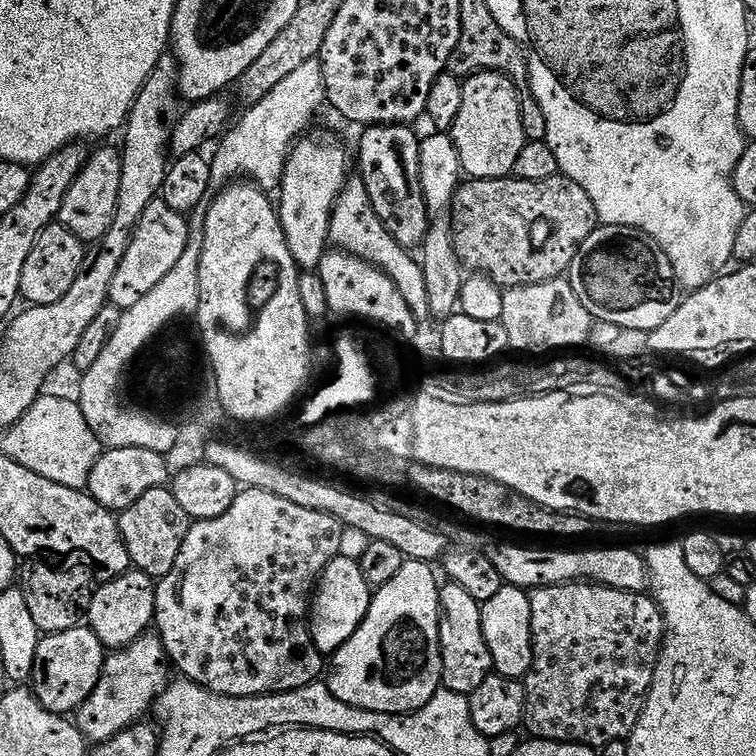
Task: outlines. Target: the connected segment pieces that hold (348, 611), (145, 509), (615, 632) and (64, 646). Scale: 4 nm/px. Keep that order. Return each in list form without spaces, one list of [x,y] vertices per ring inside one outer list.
[[[341,554],[324,567],[324,575],[315,585],[310,600],[312,640],[316,643],[313,645],[321,654],[338,651],[347,640],[355,641],[372,605],[373,585],[362,574],[359,563],[355,559],[347,560],[346,556]]]
[[[164,486],[151,488],[146,494],[142,494],[142,498],[138,498],[138,502],[134,502],[134,506],[130,506],[126,511],[119,513],[118,521],[120,532],[124,535],[124,544],[126,546],[132,544],[131,552],[136,552],[136,560],[140,560],[140,565],[144,564],[141,570],[147,572],[152,568],[148,574],[155,578],[163,577],[172,571],[178,558],[180,540],[190,529],[192,523],[191,518],[172,497],[171,491]]]
[[[545,586],[535,589],[531,593],[531,597],[534,614],[533,634],[536,636],[538,673],[540,672],[540,681],[536,684],[537,690],[540,691],[540,705],[536,708],[536,720],[540,723],[539,735],[544,738],[555,737],[560,742],[585,746],[593,743],[592,736],[604,744],[612,744],[615,740],[622,739],[628,732],[628,724],[632,724],[636,720],[635,712],[639,710],[640,703],[643,702],[644,695],[647,694],[648,687],[652,684],[652,667],[657,664],[660,658],[666,618],[658,603],[647,593],[624,592],[619,588],[607,586]]]
[[[81,626],[49,635],[46,640],[46,652],[47,648],[48,688],[38,692],[38,699],[49,712],[71,713],[82,700],[82,696],[76,693],[76,688],[91,689],[103,673],[106,659],[104,643],[97,638],[91,627]]]

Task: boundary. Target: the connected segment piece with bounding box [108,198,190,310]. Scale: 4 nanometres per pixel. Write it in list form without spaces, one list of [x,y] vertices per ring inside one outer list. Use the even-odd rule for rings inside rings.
[[[156,198],[145,206],[140,221],[135,221],[135,232],[132,233],[129,248],[125,250],[118,270],[114,270],[114,278],[108,287],[108,300],[111,307],[117,310],[133,308],[135,304],[142,302],[142,298],[146,298],[146,294],[150,294],[150,290],[154,290],[154,286],[158,286],[158,282],[162,282],[162,278],[166,278],[166,274],[170,274],[170,270],[174,270],[178,258],[182,258],[186,250],[190,235],[190,228],[184,220],[187,219],[181,213],[175,212],[162,198]]]

